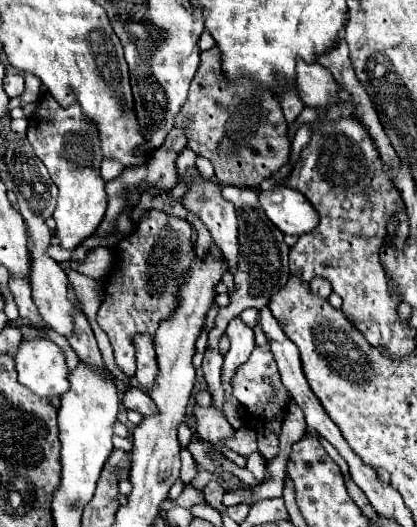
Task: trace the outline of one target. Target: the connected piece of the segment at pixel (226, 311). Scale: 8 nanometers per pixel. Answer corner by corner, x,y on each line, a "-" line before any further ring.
225,187
221,189
223,197
227,201
231,201
235,205
237,211
237,219
239,219
239,259
237,259
237,269
233,273
233,281
235,287
229,293
231,303
227,307
219,307
219,313
215,317
215,327
209,331
209,339
207,339
207,349
205,349
205,359
203,359
203,377
209,385
209,391
213,395
213,403
217,409
223,407
223,387
221,387
221,365
223,365
223,355
219,353
219,339
227,329
227,323
231,317
239,315
243,309
247,307
263,307
269,303
269,297
279,291
289,277
289,263
287,263
287,255
289,255
289,247
283,241
283,233
267,219
267,215
263,213
257,195
259,189
241,189
241,187

